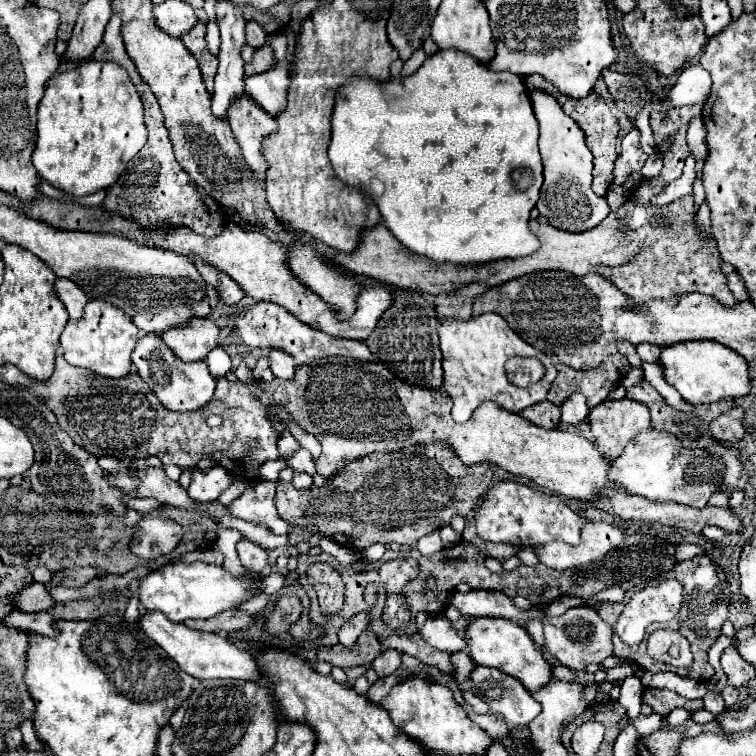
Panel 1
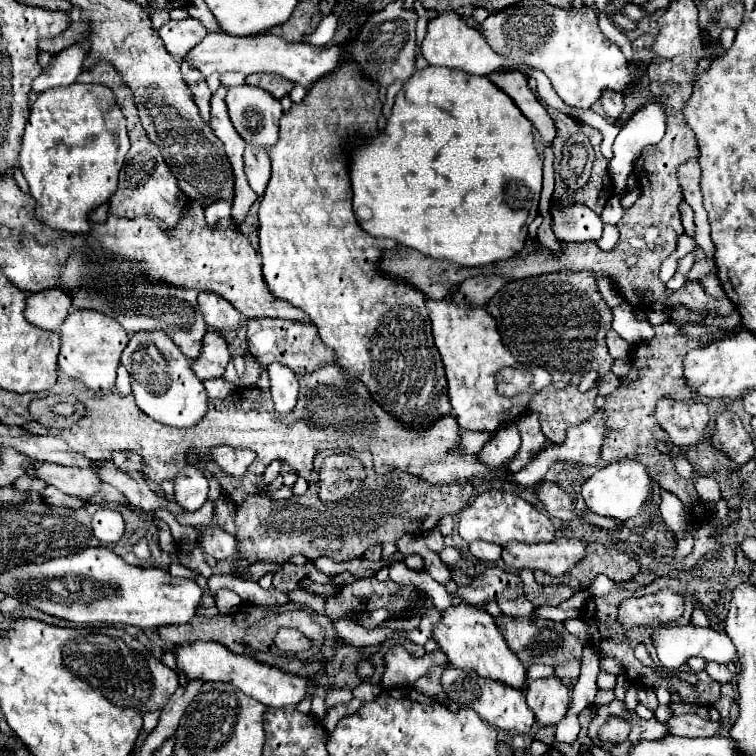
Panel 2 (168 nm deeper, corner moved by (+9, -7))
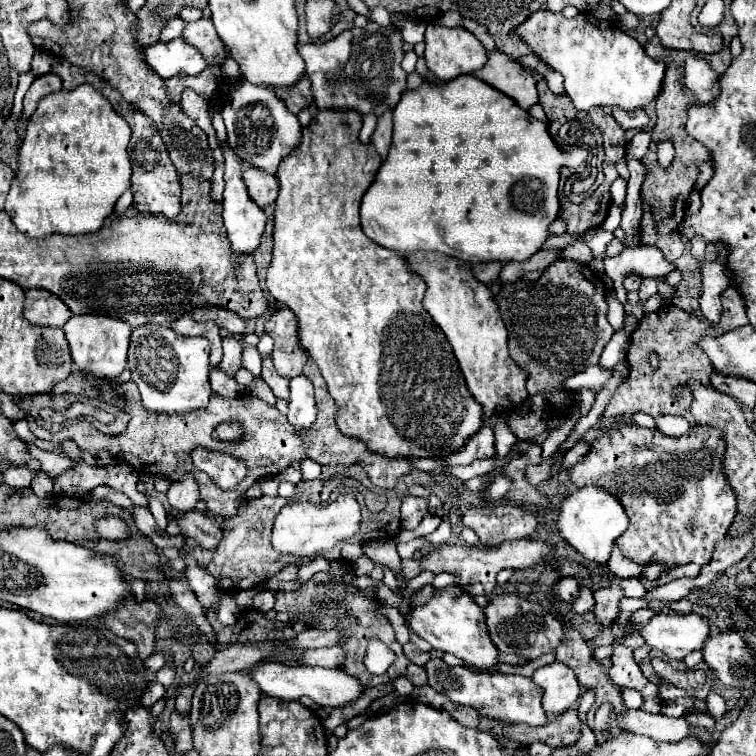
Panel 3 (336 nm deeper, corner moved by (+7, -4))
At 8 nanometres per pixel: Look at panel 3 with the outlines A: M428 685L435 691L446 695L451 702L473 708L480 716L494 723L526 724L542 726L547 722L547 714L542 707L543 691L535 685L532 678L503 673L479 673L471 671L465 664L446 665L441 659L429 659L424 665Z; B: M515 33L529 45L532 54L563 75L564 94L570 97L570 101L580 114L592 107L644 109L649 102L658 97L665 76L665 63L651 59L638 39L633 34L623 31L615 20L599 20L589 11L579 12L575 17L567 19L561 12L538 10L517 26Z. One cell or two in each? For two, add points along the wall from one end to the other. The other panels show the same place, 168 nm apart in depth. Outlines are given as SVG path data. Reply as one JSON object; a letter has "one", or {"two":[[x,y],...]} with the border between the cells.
{"A":"one","B":"one"}

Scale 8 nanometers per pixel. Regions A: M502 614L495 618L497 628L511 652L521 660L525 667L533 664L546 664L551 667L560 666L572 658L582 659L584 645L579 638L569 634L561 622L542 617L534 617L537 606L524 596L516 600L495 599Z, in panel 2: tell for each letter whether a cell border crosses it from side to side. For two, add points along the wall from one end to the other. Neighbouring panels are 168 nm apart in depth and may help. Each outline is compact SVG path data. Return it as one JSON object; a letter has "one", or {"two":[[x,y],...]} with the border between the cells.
{"A":{"two":[[502,613],[518,615],[533,617]]}}

